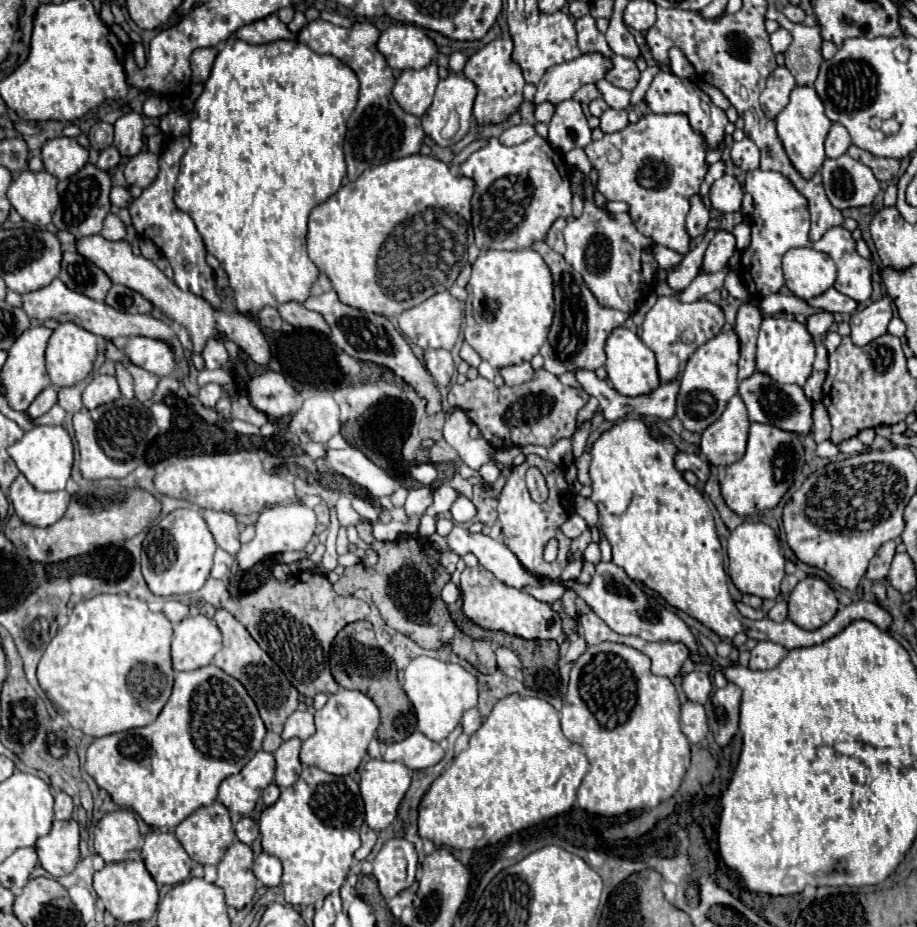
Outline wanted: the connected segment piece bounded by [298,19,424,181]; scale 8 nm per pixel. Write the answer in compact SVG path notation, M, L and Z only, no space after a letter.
M322 19L308 23L298 33L300 43L308 45L316 53L334 55L336 59L344 61L354 73L358 73L358 79L360 79L358 105L348 119L348 133L344 139L344 157L346 157L350 181L356 181L356 177L360 177L360 173L372 165L382 165L392 159L418 153L424 141L420 119L414 115L406 115L392 97L394 77L382 53L376 49L378 35L380 31L372 27L370 23L356 23L352 29L344 29Z

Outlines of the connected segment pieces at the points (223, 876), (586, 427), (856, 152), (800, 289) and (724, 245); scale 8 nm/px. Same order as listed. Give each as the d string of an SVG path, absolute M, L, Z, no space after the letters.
M234 841L218 863L216 885L226 893L226 905L234 909L242 909L254 899L256 877L252 873L252 857L250 845Z
M584 423L582 427L578 427L576 429L576 433L574 433L574 459L578 459L582 453L584 453L584 449L586 449L586 439L588 439L588 433L590 433L590 423Z
M850 145L850 149L848 149L848 155L850 155L852 159L856 159L856 161L862 161L864 165L868 165L868 167L872 169L874 177L876 177L878 181L890 181L890 179L894 179L894 177L898 175L898 171L900 171L900 161L898 161L898 159L874 157L874 155L870 155L868 151L864 151L864 149L858 149L856 145Z
M790 249L784 253L782 271L786 287L800 299L812 299L836 281L836 265L830 255L814 249Z
M718 231L704 253L700 273L716 273L716 271L724 269L728 259L734 255L734 251L736 251L734 235L728 231Z

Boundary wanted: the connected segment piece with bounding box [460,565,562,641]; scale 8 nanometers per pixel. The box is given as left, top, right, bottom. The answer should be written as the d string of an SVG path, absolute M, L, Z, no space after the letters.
M482 565L466 567L460 575L460 589L462 589L462 611L464 615L484 629L504 631L522 639L562 639L562 621L560 615L552 611L548 603L542 603L528 595L526 591L514 589L492 577L488 569Z

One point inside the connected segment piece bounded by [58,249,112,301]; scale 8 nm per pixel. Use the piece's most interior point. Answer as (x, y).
(81, 275)

